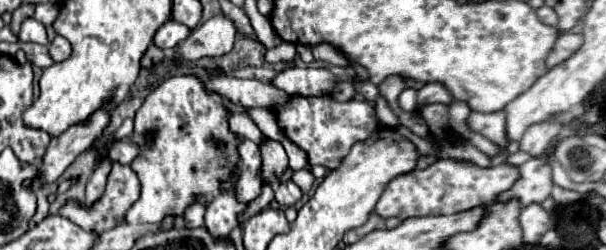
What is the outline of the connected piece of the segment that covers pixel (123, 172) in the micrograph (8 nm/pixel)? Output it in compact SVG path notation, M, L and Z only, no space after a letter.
M113 163L113 169L111 169L111 175L107 179L105 191L99 201L95 201L95 205L87 207L87 205L79 205L77 201L67 201L61 209L59 209L59 215L71 219L73 223L77 223L81 229L85 231L97 231L97 233L103 233L111 227L115 227L117 223L123 221L125 217L125 211L133 205L133 201L137 201L139 197L139 181L137 181L137 175L131 171L129 165L119 165L119 163Z

